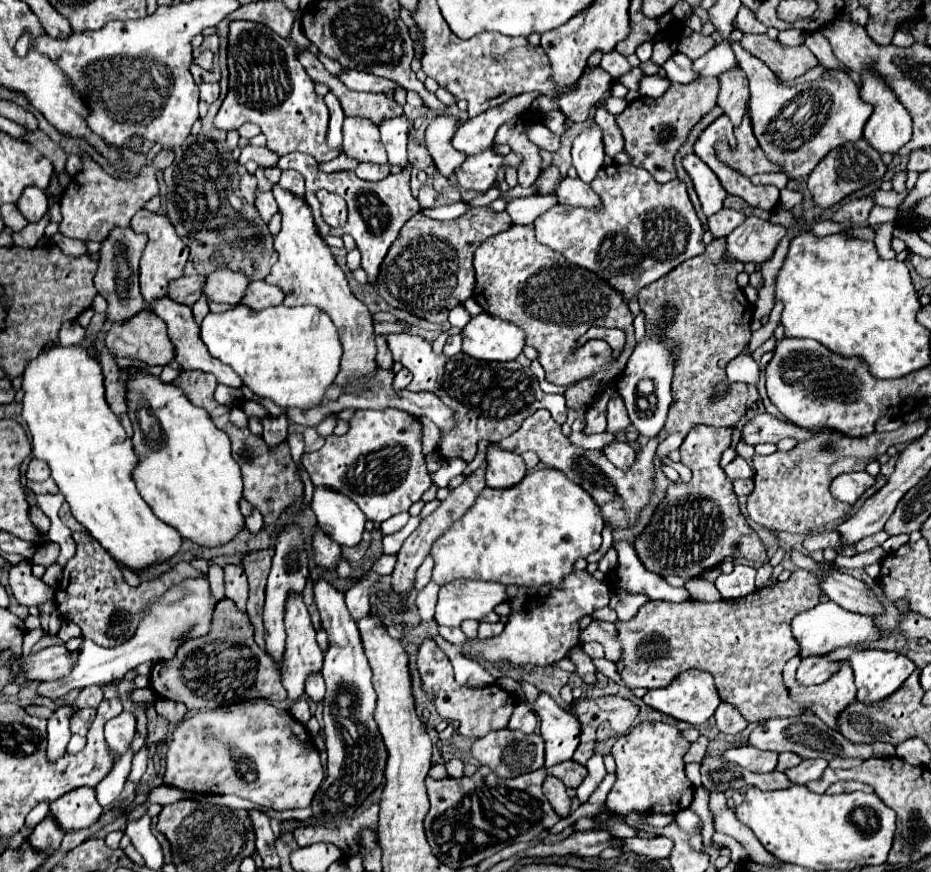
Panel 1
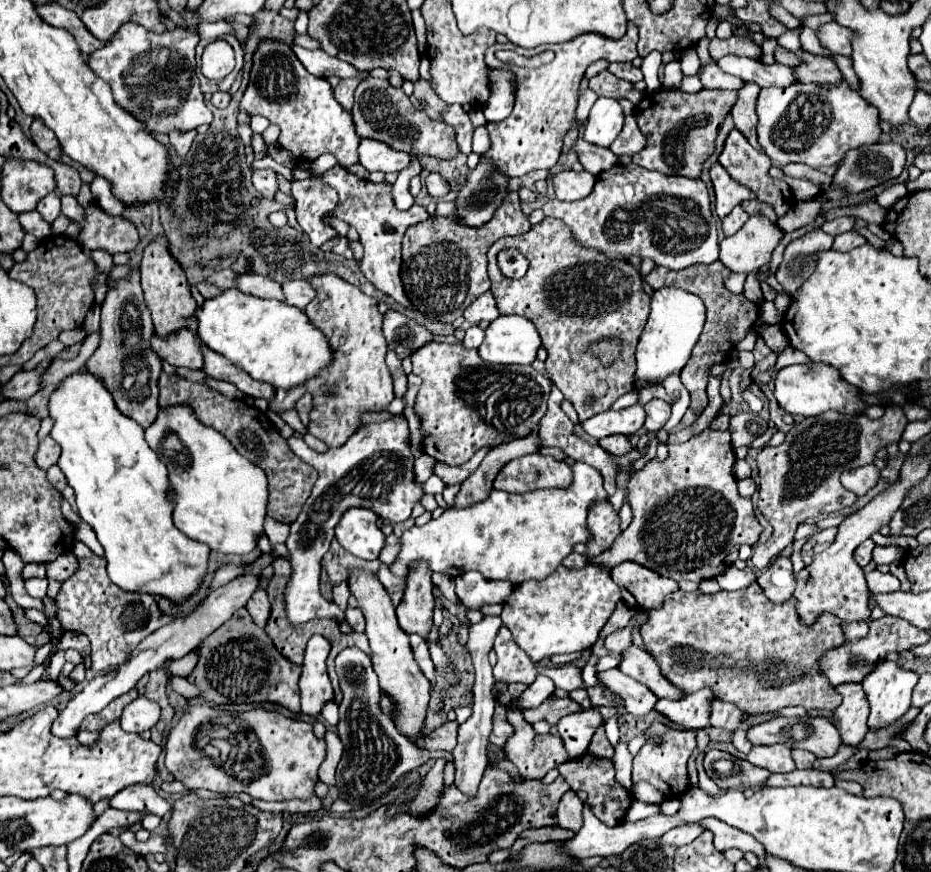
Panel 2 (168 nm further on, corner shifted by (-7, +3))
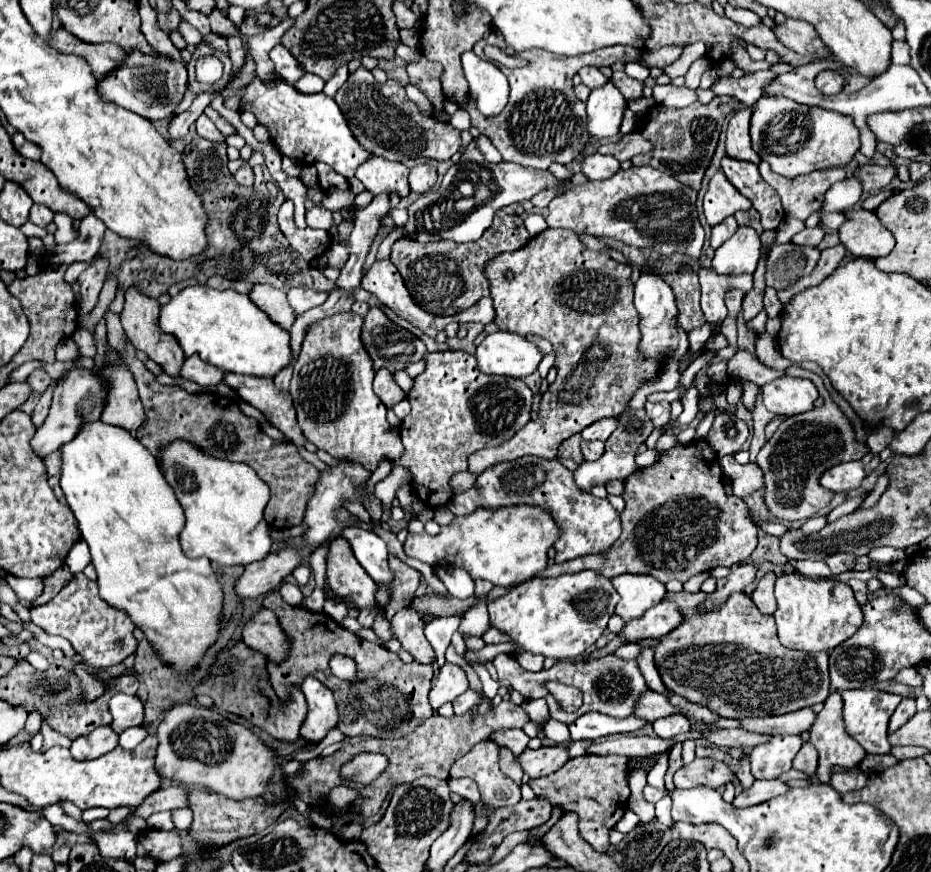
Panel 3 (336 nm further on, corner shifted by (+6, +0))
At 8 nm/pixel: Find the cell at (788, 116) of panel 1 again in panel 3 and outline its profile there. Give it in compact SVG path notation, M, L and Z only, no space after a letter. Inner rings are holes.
M760 98L752 112L750 136L754 152L766 160L774 172L790 180L814 170L846 166L860 150L860 132L852 118L824 108L808 108L788 98Z

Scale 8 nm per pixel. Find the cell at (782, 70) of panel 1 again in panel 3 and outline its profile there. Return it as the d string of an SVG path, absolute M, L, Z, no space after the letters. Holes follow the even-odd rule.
M824 70L816 76L816 88L820 88L820 92L824 92L828 96L842 92L844 86L846 86L846 78L840 72Z

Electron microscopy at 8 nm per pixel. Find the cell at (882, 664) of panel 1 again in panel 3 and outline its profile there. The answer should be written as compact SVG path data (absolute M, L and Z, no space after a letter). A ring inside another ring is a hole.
M844 690L844 724L846 732L868 752L868 754L888 754L890 742L888 742L888 720L892 712L896 710L902 696L888 694L888 692L876 692L876 690Z

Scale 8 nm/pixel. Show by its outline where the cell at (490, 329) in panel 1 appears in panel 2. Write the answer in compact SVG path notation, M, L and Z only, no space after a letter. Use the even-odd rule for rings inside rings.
M501 315L485 329L485 341L477 351L489 363L531 365L539 347L539 333L527 317Z

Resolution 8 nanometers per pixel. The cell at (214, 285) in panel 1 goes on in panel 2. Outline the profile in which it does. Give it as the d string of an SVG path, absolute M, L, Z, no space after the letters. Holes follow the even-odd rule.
M243 273L237 275L237 289L241 293L247 295L255 295L261 299L279 299L283 301L283 293L281 293L281 285L275 283L269 277L261 277L261 275L251 275L251 273Z

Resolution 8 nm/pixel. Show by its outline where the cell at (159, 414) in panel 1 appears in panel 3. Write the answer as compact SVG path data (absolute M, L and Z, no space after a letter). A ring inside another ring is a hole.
M172 444L164 448L164 476L186 514L180 544L188 558L206 556L220 566L248 566L272 552L274 540L264 520L270 490L248 464L204 456L192 444Z

